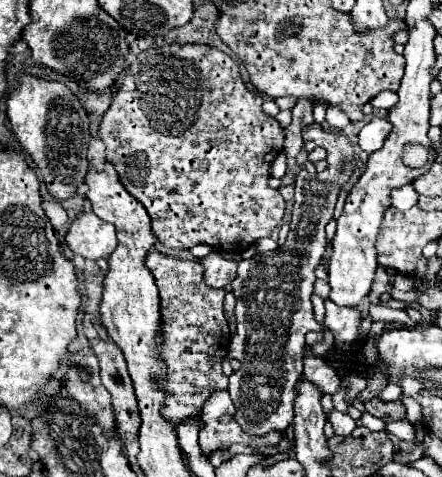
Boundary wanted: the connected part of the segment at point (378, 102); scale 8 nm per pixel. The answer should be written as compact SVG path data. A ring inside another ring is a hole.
M383 91L383 93L379 93L373 101L371 101L371 105L373 107L383 107L383 109L393 109L393 105L397 103L397 93L393 93L393 91Z

